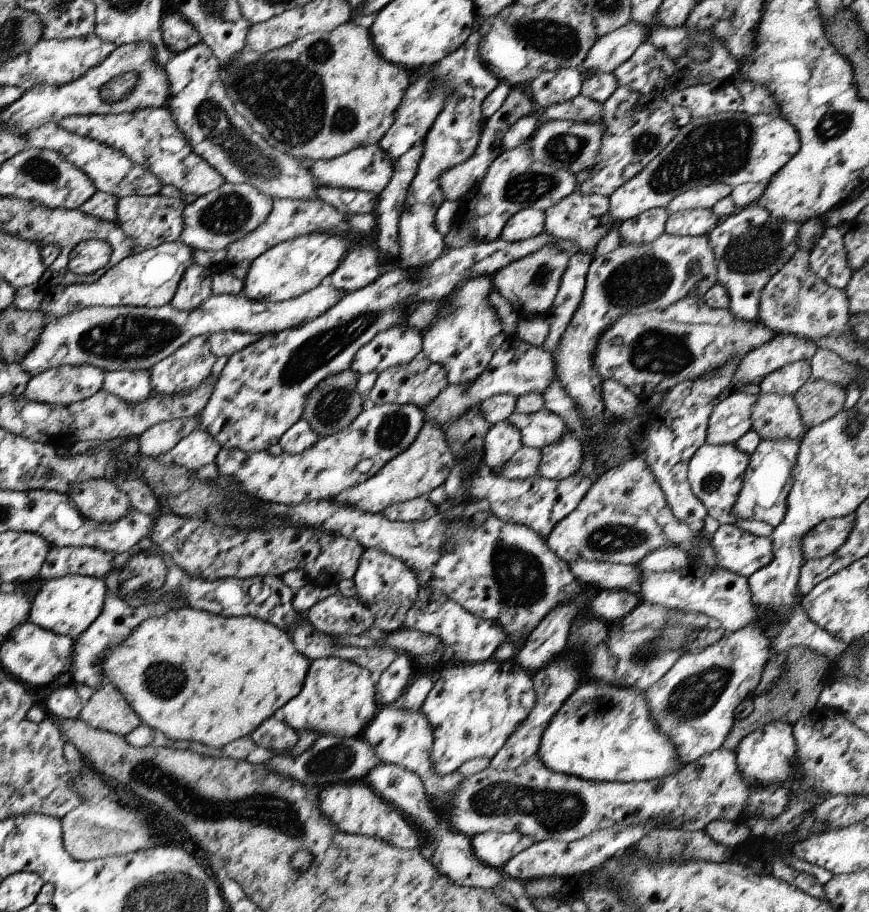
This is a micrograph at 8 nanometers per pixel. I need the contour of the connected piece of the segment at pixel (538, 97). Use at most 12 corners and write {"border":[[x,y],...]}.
{"border":[[577,68],[544,71],[531,81],[539,111],[581,93]]}

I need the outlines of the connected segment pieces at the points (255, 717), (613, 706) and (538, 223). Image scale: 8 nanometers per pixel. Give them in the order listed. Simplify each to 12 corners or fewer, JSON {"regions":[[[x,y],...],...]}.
{"regions":[[[182,606],[101,661],[145,725],[219,749],[311,662],[254,617]],[[585,680],[536,756],[589,781],[679,766],[642,692]],[[522,209],[499,238],[515,243],[544,230],[544,211]]]}

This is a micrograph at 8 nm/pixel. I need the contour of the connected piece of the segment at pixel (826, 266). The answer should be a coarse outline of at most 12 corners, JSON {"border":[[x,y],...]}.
{"border":[[844,226],[825,228],[809,255],[817,278],[840,290],[853,275]]}

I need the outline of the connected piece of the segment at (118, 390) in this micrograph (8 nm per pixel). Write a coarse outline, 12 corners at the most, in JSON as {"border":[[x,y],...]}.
{"border":[[150,370],[110,371],[103,389],[135,405],[153,392]]}

